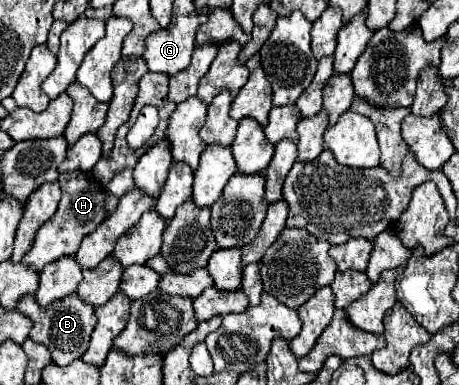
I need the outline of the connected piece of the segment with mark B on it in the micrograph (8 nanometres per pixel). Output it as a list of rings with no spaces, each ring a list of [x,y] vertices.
[[[26,294],[24,298],[20,298],[16,310],[26,314],[34,322],[34,328],[30,330],[30,338],[38,344],[44,344],[52,352],[52,362],[56,362],[58,366],[72,364],[74,360],[82,358],[82,354],[88,350],[88,342],[90,342],[92,330],[96,326],[94,306],[80,302],[80,298],[76,294],[60,298],[60,300],[52,302],[52,306],[40,306],[36,302],[34,294]]]

